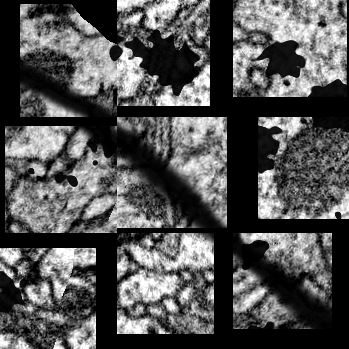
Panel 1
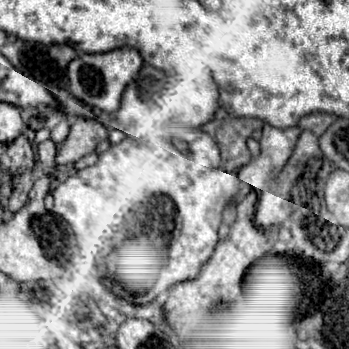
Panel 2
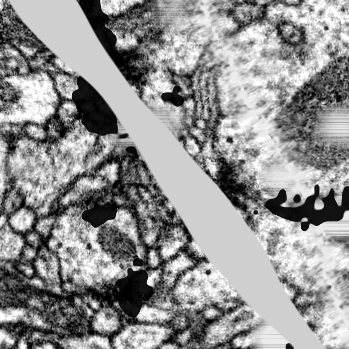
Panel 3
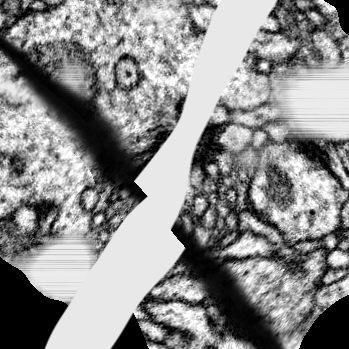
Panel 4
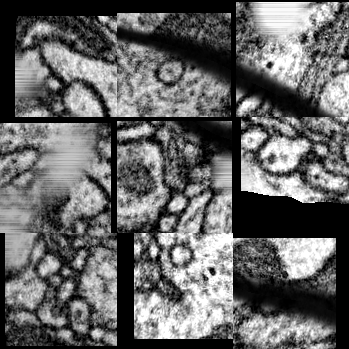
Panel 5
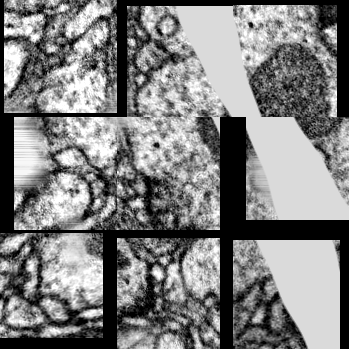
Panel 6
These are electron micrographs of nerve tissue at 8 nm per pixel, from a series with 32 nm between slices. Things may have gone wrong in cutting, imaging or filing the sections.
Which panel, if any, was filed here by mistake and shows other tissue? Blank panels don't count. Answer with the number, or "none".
2

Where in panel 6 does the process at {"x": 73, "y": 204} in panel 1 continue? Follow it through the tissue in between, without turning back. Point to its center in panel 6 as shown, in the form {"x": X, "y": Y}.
{"x": 57, "y": 201}

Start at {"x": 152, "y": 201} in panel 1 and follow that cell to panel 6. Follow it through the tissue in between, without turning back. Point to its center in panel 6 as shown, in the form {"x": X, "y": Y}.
{"x": 98, "y": 260}

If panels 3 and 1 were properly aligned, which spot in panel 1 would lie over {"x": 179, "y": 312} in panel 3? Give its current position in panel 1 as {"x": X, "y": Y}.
{"x": 182, "y": 266}

